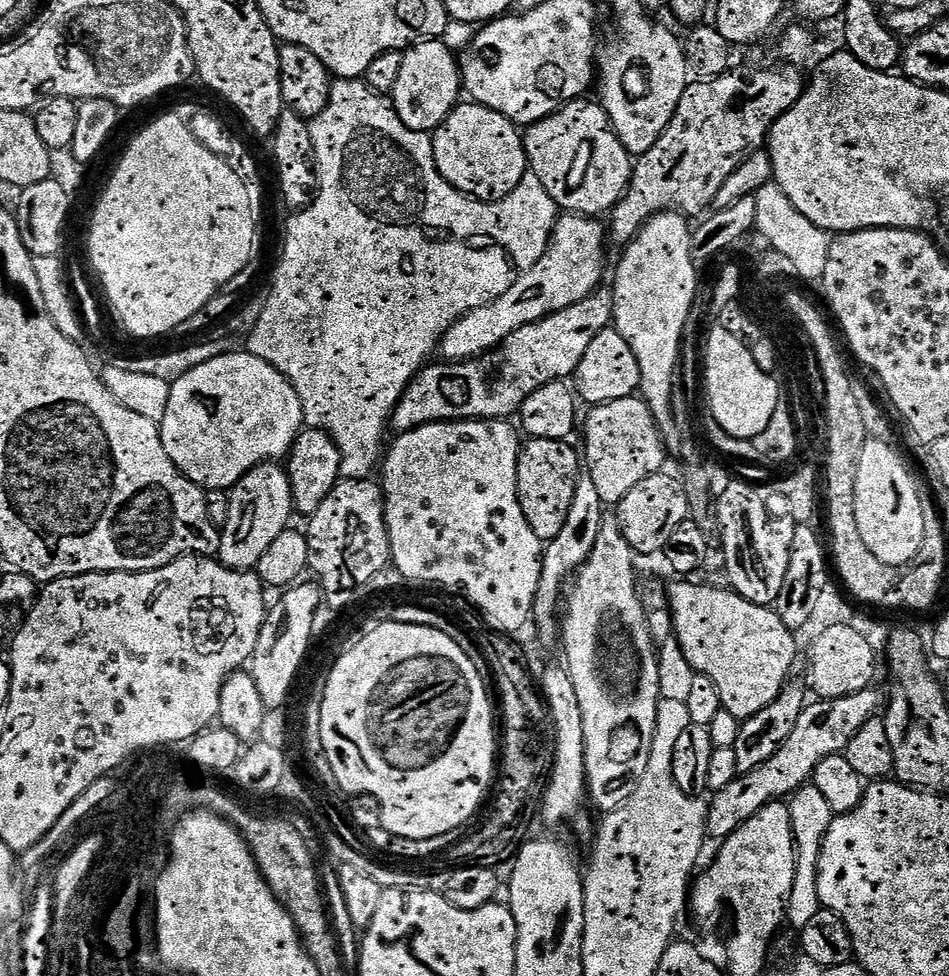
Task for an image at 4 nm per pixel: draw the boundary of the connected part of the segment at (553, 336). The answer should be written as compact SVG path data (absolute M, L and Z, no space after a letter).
M597 290L592 295L582 298L582 302L566 310L558 310L533 324L524 323L522 330L514 330L514 334L507 336L498 348L500 365L496 368L498 374L493 385L492 372L483 364L485 362L483 359L429 363L417 372L408 389L402 394L402 398L397 402L390 417L391 427L393 429L396 427L395 431L402 433L414 430L423 424L433 424L443 420L502 420L515 417L520 407L526 402L526 398L534 394L534 390L555 380L567 381L575 377L576 368L582 362L582 354L586 354L590 342L594 342L594 338L598 338L598 334L602 334L602 330L606 330L611 324L611 291Z

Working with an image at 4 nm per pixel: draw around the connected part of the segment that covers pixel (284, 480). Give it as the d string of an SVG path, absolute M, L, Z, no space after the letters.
M269 462L250 469L228 492L229 513L220 534L218 559L228 568L254 570L262 562L262 554L278 538L289 531L288 519L294 516L292 487L287 471L279 463Z

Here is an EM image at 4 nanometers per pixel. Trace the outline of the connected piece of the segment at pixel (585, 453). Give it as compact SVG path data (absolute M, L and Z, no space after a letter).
M639 395L598 404L587 411L588 417L582 420L582 460L590 478L594 480L601 502L605 506L617 506L638 482L659 473L665 467L666 441L660 434L660 427L656 425L648 403Z

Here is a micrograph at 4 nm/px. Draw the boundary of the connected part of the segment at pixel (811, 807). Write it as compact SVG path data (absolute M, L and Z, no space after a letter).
M803 786L791 794L787 801L790 810L790 822L792 823L792 837L796 843L796 869L794 870L794 886L790 890L787 923L793 924L793 929L798 930L818 914L822 907L818 896L818 878L816 867L818 866L818 854L822 850L822 842L826 838L826 830L830 830L834 813L830 808L830 802L825 795L813 786Z

